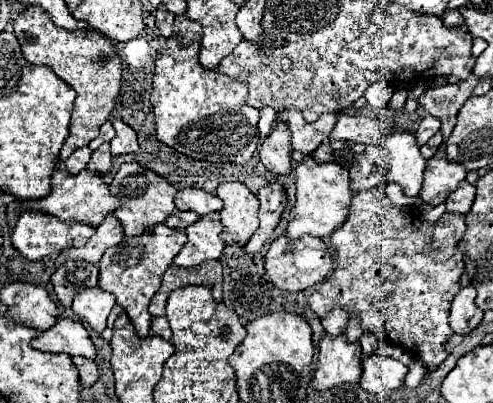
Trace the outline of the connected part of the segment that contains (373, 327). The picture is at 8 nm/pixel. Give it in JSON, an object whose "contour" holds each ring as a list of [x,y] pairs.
{"contour":[[[383,184],[367,192],[357,192],[351,200],[347,220],[329,238],[331,246],[335,246],[335,266],[319,288],[311,292],[309,306],[319,318],[325,318],[333,308],[359,316],[359,326],[365,334],[375,334],[381,340],[391,340],[403,346],[411,352],[413,360],[427,366],[425,376],[429,376],[447,358],[445,344],[455,334],[449,326],[449,308],[453,296],[459,292],[459,278],[465,266],[463,254],[457,246],[463,234],[465,216],[455,212],[445,212],[437,222],[429,224],[421,220],[417,212],[393,206]]]}

